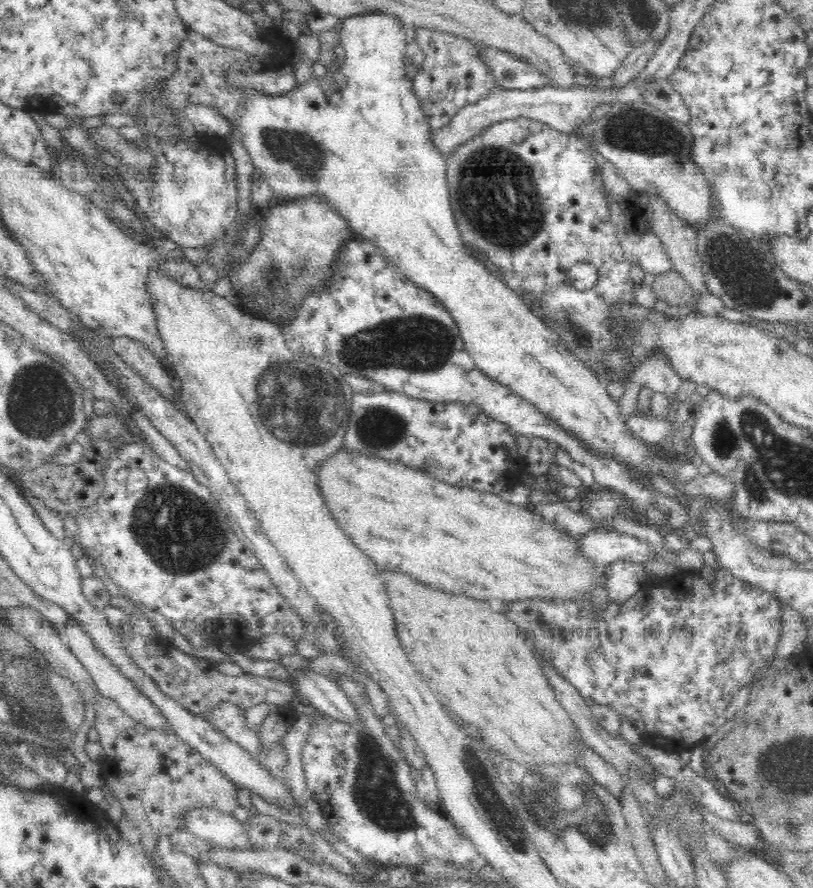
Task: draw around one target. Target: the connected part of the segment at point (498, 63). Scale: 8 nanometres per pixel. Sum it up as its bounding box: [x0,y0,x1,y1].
[483,47,551,89]

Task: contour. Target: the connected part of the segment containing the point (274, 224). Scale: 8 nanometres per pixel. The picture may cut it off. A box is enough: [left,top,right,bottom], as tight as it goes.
[230,197,353,325]

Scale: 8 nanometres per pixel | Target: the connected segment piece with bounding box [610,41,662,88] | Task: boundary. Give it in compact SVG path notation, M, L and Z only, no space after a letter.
M649 41L640 44L636 49L632 49L622 64L611 74L611 87L620 88L620 86L631 82L645 68L652 53L656 52L661 44Z

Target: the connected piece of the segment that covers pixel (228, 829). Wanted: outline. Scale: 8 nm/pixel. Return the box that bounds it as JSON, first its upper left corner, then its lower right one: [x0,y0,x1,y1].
[184,807,254,849]

